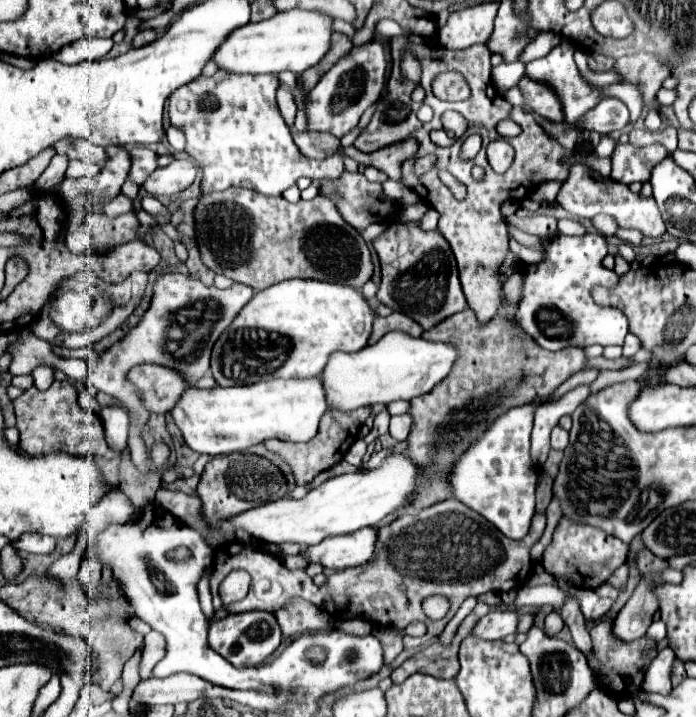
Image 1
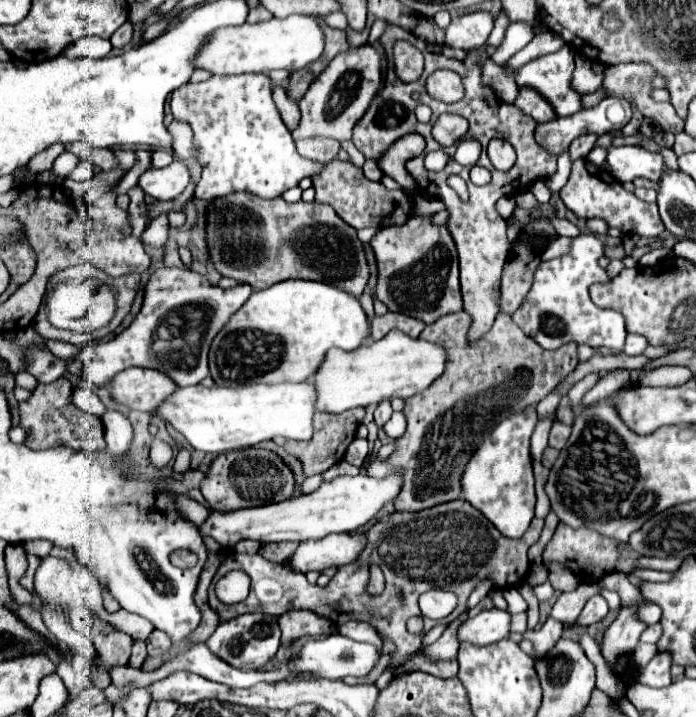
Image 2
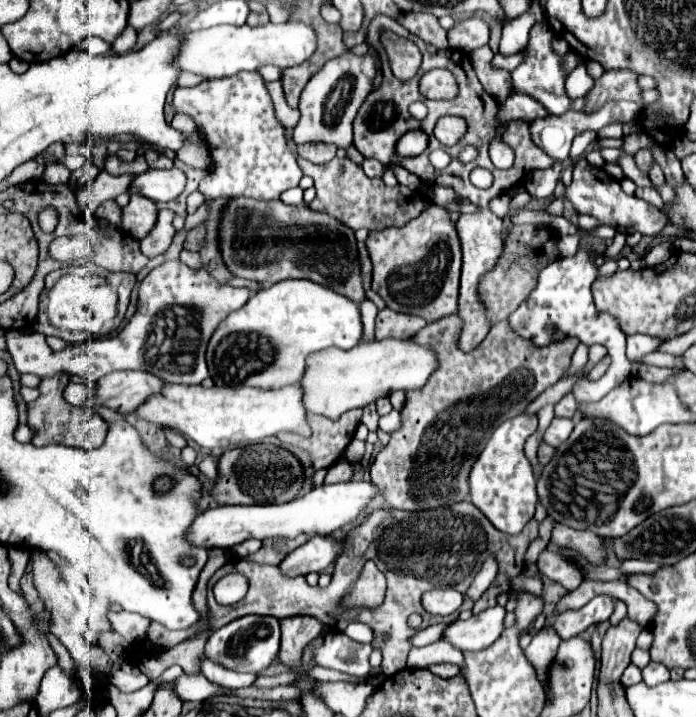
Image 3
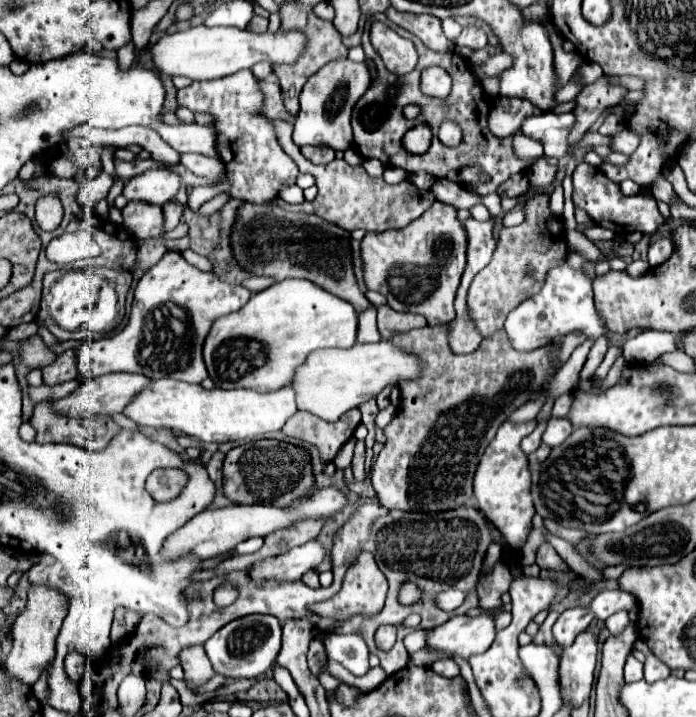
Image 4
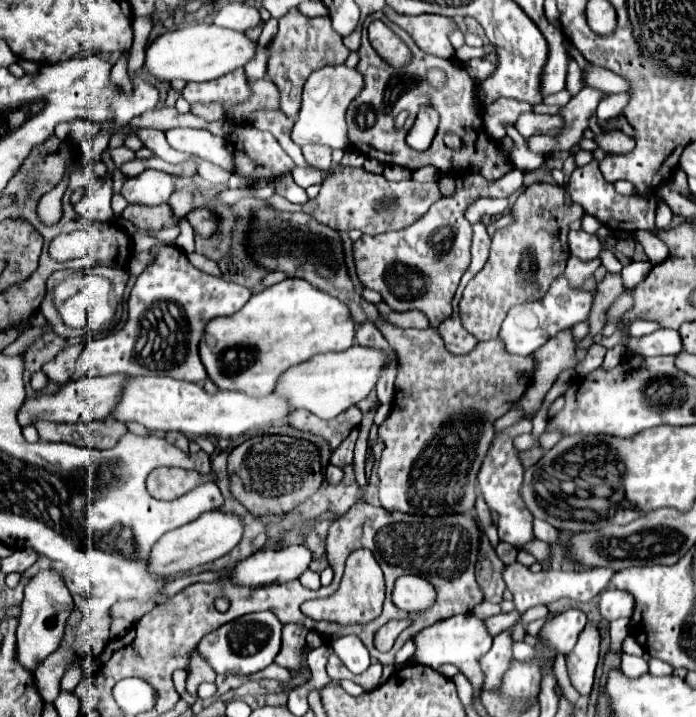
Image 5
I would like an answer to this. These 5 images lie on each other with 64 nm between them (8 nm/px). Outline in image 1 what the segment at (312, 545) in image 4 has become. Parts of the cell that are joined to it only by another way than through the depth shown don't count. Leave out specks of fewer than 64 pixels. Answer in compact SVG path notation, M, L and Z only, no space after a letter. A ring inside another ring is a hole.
M362 528L344 536L330 536L322 544L308 546L300 552L308 564L320 564L324 568L344 570L370 560L374 544L378 538L378 528Z

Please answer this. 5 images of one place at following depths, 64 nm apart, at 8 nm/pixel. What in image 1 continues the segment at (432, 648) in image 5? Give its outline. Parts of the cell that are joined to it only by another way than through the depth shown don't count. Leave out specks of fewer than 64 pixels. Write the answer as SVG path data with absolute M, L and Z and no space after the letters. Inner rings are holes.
M492 610L490 614L482 616L474 630L472 636L482 638L482 640L502 640L508 634L514 634L518 626L518 614L510 610Z

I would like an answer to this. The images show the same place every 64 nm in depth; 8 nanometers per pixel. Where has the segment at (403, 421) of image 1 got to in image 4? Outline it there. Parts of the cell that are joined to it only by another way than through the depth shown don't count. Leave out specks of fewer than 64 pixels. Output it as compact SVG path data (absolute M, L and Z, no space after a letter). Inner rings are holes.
M392 404L386 406L386 408L382 408L382 410L378 412L378 416L376 416L376 426L380 426L380 428L388 426L394 416L396 416L396 408L394 408Z

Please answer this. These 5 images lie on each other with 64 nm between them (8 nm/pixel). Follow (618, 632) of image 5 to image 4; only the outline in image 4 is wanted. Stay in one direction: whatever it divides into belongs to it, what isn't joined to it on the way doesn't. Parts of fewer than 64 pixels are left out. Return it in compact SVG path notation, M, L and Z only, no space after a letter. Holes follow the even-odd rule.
M618 612L618 614L614 614L614 616L610 616L610 618L606 620L606 626L608 626L610 634L622 632L622 628L626 628L626 624L630 624L630 618L628 618L626 612Z

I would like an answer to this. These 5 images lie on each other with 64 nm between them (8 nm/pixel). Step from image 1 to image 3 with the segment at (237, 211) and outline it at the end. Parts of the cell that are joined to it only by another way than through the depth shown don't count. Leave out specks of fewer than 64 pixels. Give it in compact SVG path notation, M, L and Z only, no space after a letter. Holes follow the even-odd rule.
M234 198L222 214L220 250L230 272L234 272L240 278L256 280L262 286L272 286L286 278L306 278L354 300L356 304L364 302L366 298L362 280L360 280L360 264L358 264L354 230L340 224L336 218L324 212L314 212L306 206L288 206L282 200L262 202L252 198Z

